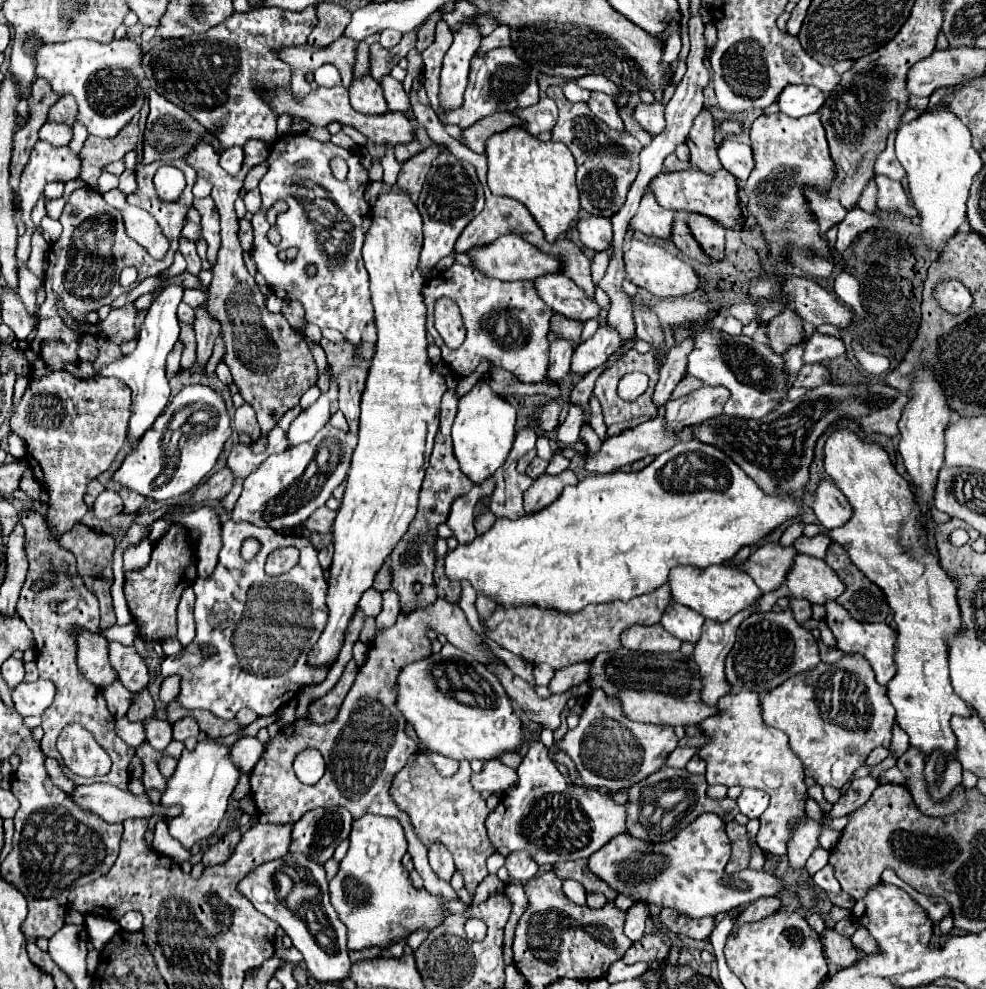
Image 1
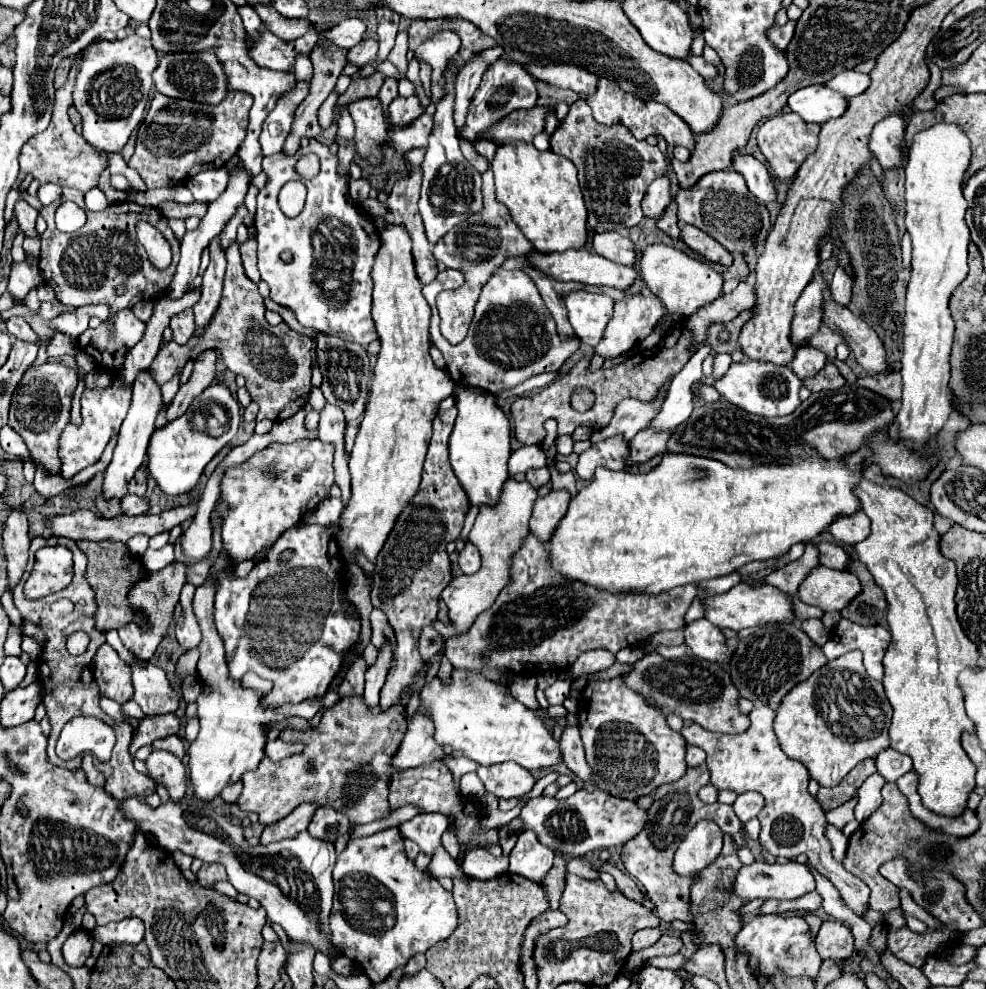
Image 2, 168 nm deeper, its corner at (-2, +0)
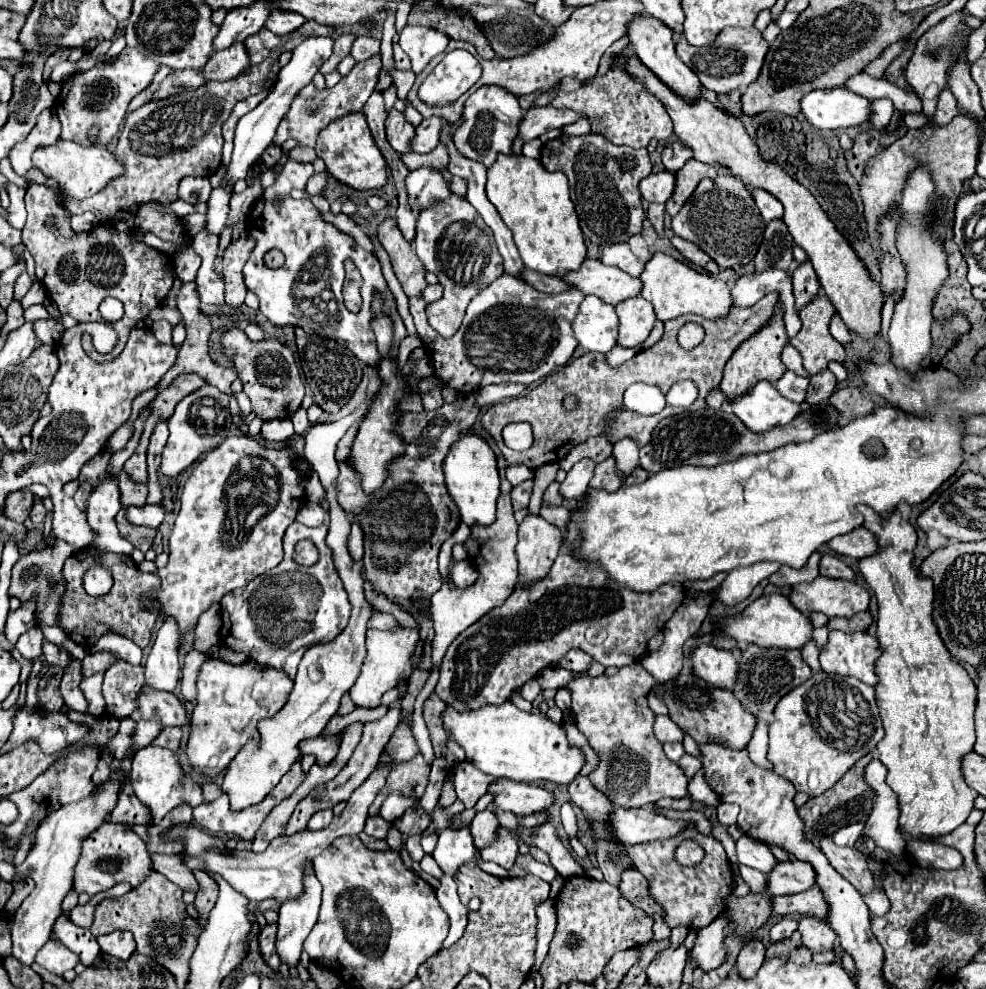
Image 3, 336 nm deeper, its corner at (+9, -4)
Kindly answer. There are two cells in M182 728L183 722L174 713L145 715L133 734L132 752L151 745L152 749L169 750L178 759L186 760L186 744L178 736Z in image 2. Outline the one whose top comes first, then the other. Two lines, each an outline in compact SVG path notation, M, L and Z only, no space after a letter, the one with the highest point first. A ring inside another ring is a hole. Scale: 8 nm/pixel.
M174 713L160 715L145 715L138 722L138 729L133 734L132 752L141 747L151 745L153 740L169 735L178 735L183 728L183 722Z
M169 735L162 739L153 740L151 748L172 751L178 759L186 760L186 744L178 735Z

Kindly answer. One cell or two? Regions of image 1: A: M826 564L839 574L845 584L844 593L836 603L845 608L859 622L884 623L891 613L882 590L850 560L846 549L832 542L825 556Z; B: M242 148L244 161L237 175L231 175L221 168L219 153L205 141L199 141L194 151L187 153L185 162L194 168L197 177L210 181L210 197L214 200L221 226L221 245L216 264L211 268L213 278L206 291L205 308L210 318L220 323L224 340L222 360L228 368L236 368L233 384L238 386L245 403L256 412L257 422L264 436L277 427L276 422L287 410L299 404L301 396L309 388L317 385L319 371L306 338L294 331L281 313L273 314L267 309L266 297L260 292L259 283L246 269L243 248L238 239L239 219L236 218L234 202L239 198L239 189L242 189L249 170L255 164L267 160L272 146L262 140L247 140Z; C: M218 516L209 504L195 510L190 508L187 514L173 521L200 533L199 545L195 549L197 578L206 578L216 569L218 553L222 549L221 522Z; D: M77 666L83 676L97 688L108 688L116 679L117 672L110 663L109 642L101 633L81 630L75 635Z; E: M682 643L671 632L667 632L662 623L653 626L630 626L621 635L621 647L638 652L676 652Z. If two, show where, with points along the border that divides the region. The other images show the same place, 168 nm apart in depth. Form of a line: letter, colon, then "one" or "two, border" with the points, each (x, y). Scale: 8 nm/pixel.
A: one
B: one
C: one
D: one
E: one

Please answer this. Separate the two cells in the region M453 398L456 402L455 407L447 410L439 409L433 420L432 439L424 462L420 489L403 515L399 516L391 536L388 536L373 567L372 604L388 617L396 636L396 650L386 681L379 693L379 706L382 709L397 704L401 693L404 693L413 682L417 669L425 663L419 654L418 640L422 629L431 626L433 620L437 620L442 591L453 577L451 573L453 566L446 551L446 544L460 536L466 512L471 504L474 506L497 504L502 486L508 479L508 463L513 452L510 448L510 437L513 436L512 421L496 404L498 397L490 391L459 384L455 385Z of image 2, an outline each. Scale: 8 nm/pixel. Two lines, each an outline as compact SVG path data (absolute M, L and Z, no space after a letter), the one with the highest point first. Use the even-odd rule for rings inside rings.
M459 384L455 385L453 398L456 402L455 408L458 409L458 417L449 438L449 463L472 505L497 504L502 486L508 479L508 463L513 452L510 448L510 437L513 436L512 421L496 404L498 397L490 391Z
M455 407L447 410L439 409L436 414L420 489L403 515L399 516L391 536L388 536L374 563L371 577L372 604L388 617L396 636L396 650L386 681L379 693L379 706L382 709L397 704L401 693L404 693L413 682L417 669L425 663L419 654L418 640L422 629L431 626L433 620L437 620L442 591L453 577L451 573L453 566L446 551L446 544L460 536L466 512L471 506L468 495L449 463L449 438L456 417L458 409Z

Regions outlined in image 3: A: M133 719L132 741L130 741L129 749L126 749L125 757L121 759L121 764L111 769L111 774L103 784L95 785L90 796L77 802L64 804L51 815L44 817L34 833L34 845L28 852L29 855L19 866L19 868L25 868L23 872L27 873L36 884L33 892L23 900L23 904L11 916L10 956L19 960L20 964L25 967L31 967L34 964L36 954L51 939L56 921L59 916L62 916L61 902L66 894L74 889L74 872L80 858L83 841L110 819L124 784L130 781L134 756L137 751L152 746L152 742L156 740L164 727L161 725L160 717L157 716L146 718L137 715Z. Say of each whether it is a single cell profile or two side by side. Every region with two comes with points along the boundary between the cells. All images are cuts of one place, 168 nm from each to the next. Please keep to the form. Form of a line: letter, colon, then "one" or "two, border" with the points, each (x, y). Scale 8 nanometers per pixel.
A: one

